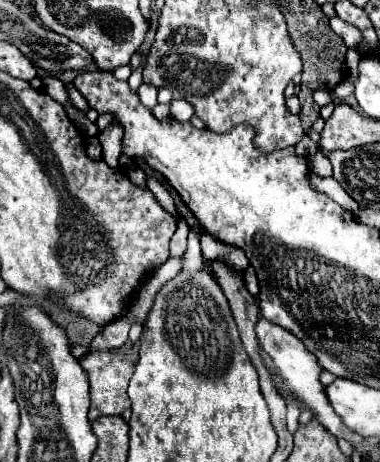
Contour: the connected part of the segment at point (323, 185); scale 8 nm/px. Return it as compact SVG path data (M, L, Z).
M308 174L308 180L310 180L310 184L312 184L312 188L316 190L316 192L322 192L322 194L326 194L326 196L330 196L336 204L340 204L344 210L348 210L348 212L352 212L352 214L356 214L356 210L360 210L360 206L344 192L344 188L336 182L336 180L332 180L332 178L320 178L320 176L316 176L316 174Z

